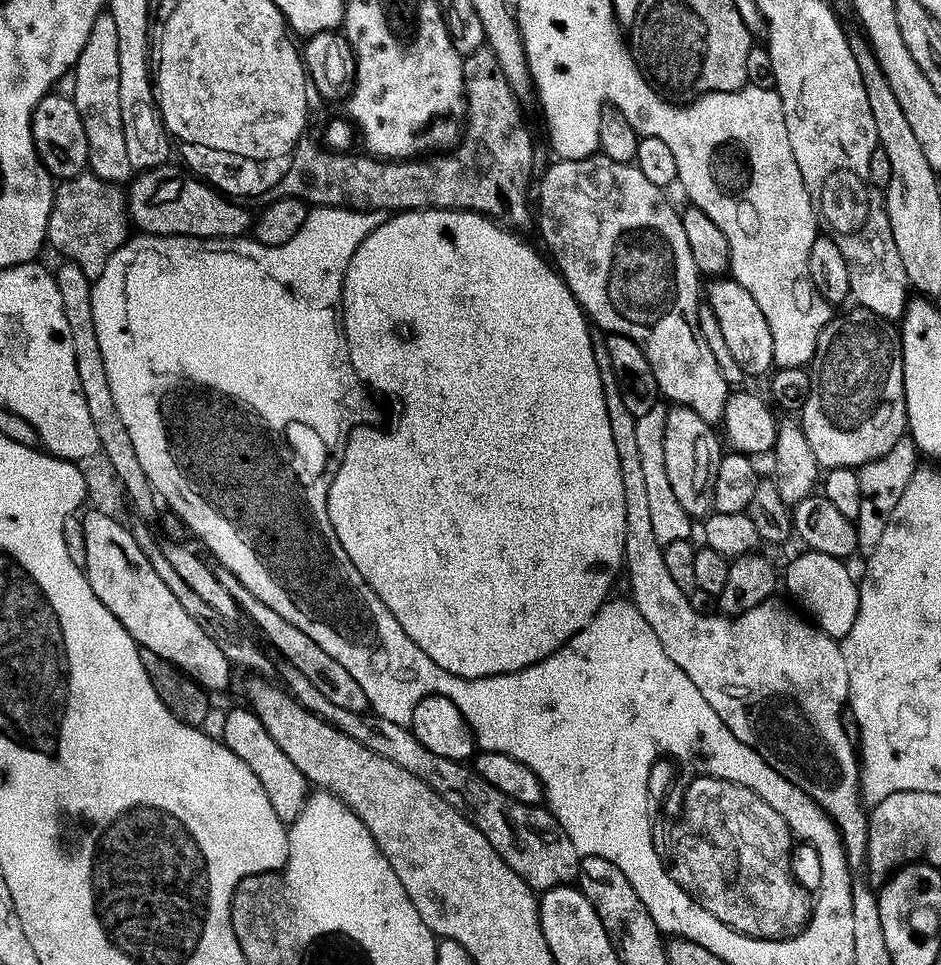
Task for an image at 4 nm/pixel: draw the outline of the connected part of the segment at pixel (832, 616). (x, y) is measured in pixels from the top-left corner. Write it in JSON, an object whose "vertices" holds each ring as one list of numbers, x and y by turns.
{"vertices":[[812,549,801,551,801,555,796,557,786,570,786,586,789,592,796,598,800,599,808,613,817,624,817,627,823,629,828,636,837,640,842,640,850,632,857,617,858,606,860,605,859,585,856,578,852,578,847,564,841,557,822,554,821,551]]}

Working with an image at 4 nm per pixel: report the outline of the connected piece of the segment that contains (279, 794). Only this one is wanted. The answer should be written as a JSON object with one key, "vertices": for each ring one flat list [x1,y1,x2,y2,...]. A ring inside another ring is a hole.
{"vertices":[[247,706,227,709,226,726,222,726,222,734,222,743,234,754,238,754,238,758,242,758,242,762,246,762,246,766,250,766,254,774,258,774,258,782,262,782,262,790,266,790,266,798,270,798,274,814,278,814,285,826,292,825,310,795,308,780,298,770,298,766,294,766,292,756,278,750,278,742,274,742,274,738,266,734,266,726,262,726,262,722]]}

